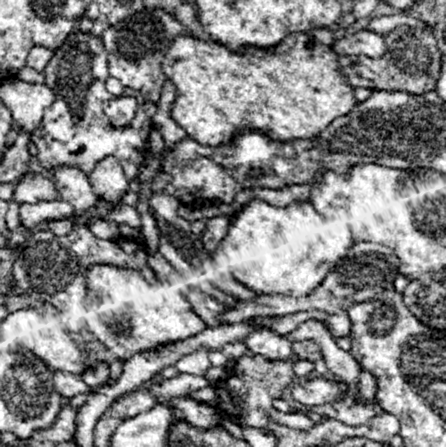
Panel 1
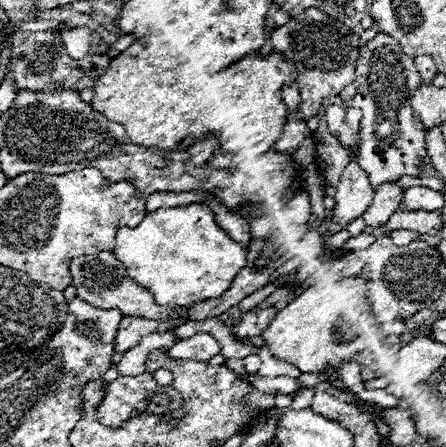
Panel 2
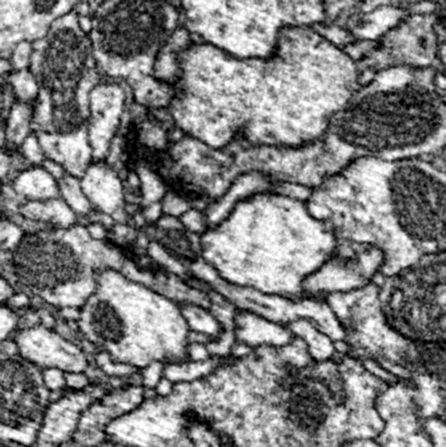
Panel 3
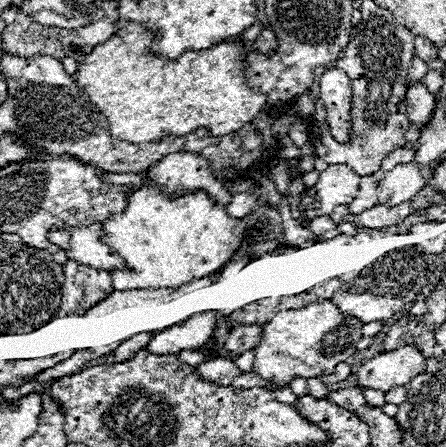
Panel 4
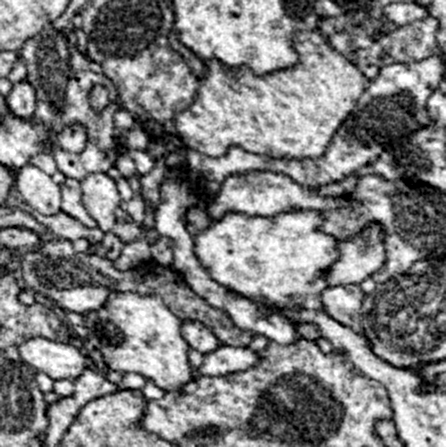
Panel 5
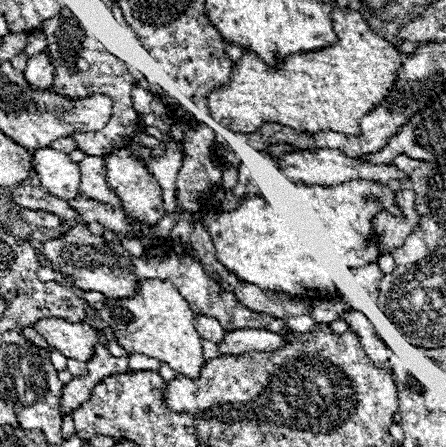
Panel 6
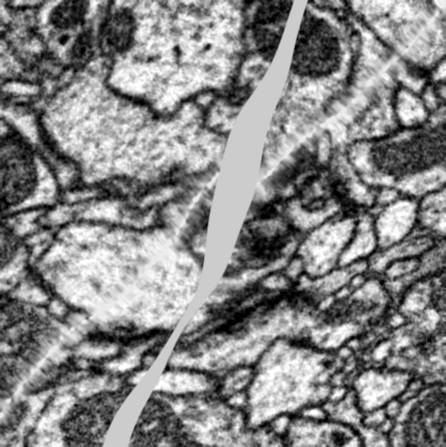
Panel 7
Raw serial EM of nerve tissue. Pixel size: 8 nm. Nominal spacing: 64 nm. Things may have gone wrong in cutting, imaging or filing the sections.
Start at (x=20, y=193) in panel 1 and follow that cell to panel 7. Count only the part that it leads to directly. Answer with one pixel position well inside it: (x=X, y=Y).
(x=392, y=225)

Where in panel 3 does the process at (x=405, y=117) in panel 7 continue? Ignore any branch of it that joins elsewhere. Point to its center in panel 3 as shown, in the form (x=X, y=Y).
(x=20, y=120)

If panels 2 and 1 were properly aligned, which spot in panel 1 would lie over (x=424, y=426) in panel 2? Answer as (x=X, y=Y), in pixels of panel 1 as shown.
(x=49, y=424)

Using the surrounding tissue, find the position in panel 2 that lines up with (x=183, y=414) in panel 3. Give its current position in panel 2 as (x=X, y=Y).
(x=268, y=425)

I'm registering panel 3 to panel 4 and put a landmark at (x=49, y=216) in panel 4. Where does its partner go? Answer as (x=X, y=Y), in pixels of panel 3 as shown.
(x=392, y=233)

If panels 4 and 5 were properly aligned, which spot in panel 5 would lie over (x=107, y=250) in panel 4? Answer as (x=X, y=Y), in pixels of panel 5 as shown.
(x=324, y=268)

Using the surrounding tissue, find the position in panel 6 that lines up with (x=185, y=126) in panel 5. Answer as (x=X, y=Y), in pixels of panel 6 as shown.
(x=210, y=101)

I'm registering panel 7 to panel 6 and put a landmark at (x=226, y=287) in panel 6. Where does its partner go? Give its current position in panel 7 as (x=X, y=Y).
(x=221, y=330)

